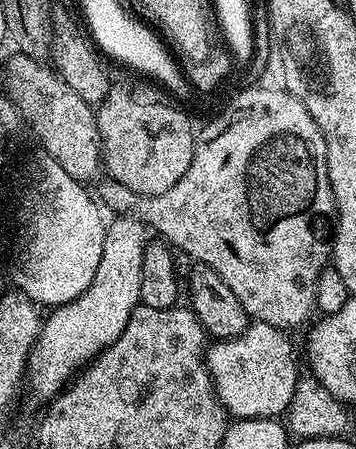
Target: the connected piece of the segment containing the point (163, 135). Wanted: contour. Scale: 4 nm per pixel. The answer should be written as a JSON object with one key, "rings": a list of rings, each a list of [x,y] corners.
{"rings":[[[112,88],[94,113],[107,177],[126,184],[135,194],[147,196],[174,188],[186,176],[196,139],[191,120],[178,107],[164,102],[143,102],[124,90]]]}

